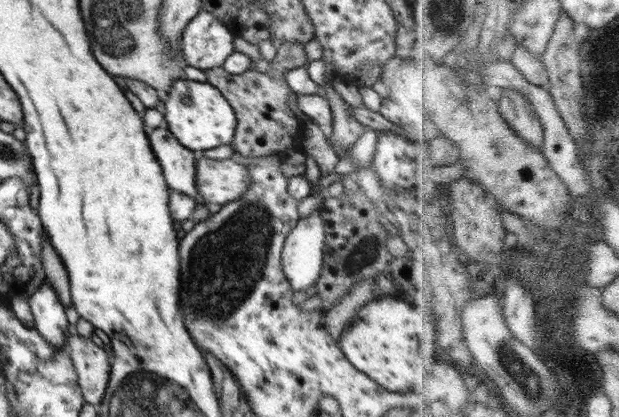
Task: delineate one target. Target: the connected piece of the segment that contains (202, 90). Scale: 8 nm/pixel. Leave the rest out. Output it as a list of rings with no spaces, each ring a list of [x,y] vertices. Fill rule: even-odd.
[[[181,78],[163,95],[162,114],[171,134],[185,148],[200,153],[210,148],[233,142],[236,114],[227,99],[212,84]]]

